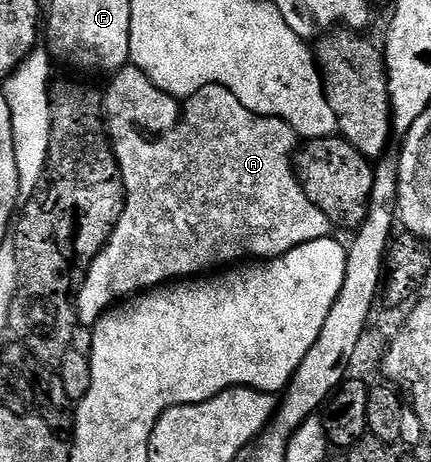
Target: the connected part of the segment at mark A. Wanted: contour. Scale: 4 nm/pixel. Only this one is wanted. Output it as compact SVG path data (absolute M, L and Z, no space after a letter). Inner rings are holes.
M127 64L122 70L116 71L112 78L113 83L110 84L109 91L104 91L103 94L105 125L109 132L109 143L113 145L113 155L117 158L121 169L121 179L125 185L125 211L108 242L96 251L97 259L90 264L89 275L86 276L85 283L82 286L80 283L76 291L77 320L82 327L96 326L98 320L107 312L112 311L113 307L122 300L128 300L154 288L160 288L174 280L189 280L194 276L216 271L218 268L229 268L234 264L244 263L246 260L278 258L303 244L330 237L334 233L335 228L329 223L327 216L323 216L323 212L319 212L319 208L315 208L315 204L307 200L307 192L303 192L295 169L295 155L299 149L299 139L297 133L286 122L271 116L259 116L243 108L243 104L239 104L239 100L235 100L235 96L222 86L208 86L195 92L190 98L182 100L172 98L170 94L165 94L159 88L155 88L155 84L151 84L151 80L147 80L145 73L135 64Z

